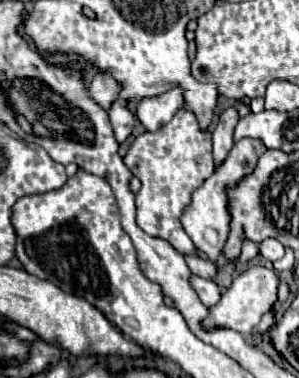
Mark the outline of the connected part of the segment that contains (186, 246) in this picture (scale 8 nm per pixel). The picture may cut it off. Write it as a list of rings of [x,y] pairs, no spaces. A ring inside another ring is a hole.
[[[179,109],[175,117],[155,133],[141,133],[129,147],[123,159],[129,171],[141,181],[141,189],[135,195],[137,205],[137,225],[153,237],[169,241],[179,253],[197,255],[193,243],[185,231],[181,231],[179,215],[189,205],[191,193],[199,189],[213,173],[211,155],[211,133],[201,131],[193,113]]]

